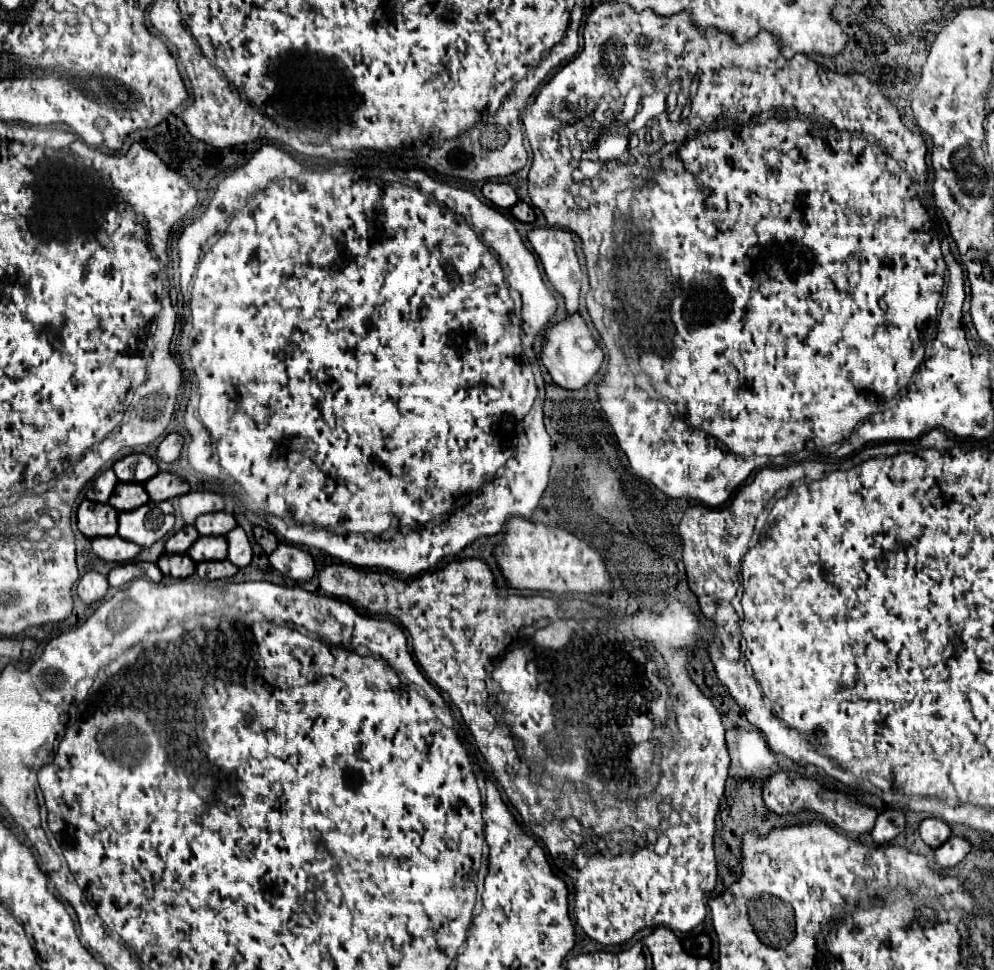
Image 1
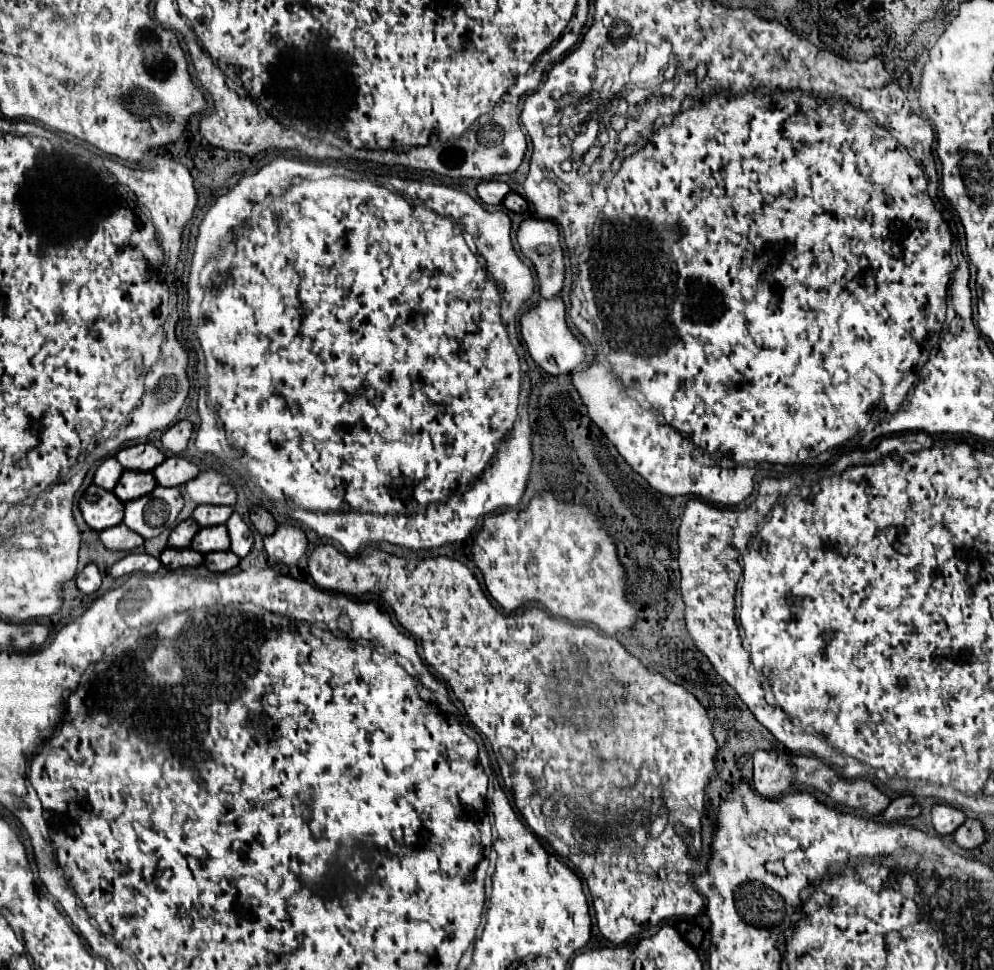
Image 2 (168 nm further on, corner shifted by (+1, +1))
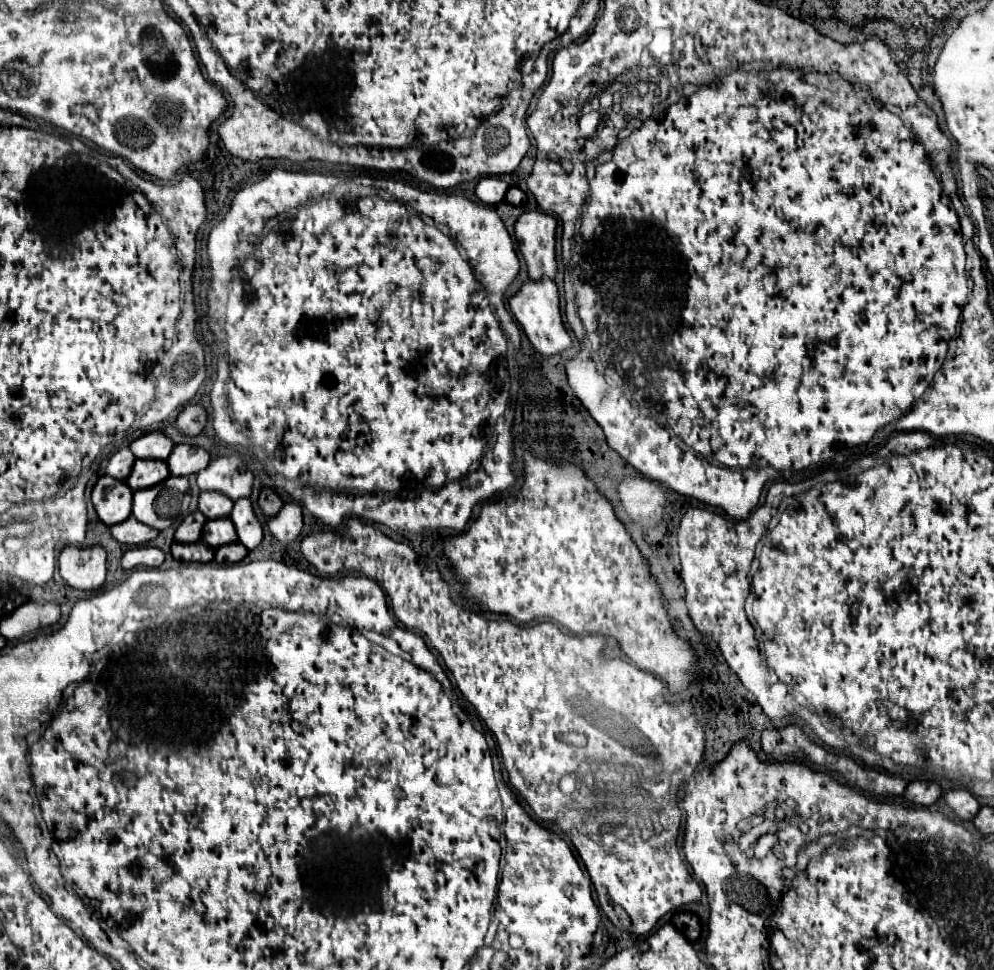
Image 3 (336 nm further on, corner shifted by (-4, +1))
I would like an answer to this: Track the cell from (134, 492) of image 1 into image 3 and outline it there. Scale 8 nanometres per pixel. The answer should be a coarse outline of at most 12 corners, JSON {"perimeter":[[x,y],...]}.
{"perimeter":[[137,459],[127,485],[137,489],[153,487],[171,473],[167,463]]}

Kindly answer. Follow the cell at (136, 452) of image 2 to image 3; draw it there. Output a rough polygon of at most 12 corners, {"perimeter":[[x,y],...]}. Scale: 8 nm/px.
{"perimeter":[[161,431],[131,443],[137,459],[167,459],[173,441]]}

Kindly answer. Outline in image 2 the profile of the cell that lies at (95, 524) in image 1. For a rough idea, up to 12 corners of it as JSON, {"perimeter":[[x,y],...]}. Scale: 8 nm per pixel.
{"perimeter":[[90,485],[80,511],[90,529],[122,523],[124,503]]}

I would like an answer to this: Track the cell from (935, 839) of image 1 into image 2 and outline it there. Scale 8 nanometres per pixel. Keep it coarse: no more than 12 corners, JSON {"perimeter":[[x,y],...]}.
{"perimeter":[[944,803],[932,809],[932,825],[940,835],[954,833],[966,815]]}

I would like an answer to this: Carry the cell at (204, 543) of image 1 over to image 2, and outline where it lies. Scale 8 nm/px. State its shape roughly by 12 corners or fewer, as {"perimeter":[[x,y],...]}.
{"perimeter":[[224,525],[200,529],[190,545],[206,555],[228,551],[230,539]]}

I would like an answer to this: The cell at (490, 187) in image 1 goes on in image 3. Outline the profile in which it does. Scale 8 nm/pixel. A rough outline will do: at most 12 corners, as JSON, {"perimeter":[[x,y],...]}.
{"perimeter":[[483,177],[475,195],[485,205],[505,199],[509,185],[497,177]]}

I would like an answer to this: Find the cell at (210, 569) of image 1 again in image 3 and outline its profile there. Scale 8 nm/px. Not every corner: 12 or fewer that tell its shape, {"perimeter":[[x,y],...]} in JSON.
{"perimeter":[[229,543],[215,549],[219,565],[239,563],[247,555],[241,543]]}

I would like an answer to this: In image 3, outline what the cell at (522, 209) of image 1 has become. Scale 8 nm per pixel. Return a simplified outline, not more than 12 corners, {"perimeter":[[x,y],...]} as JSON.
{"perimeter":[[509,187],[505,201],[523,207],[525,193],[519,187]]}

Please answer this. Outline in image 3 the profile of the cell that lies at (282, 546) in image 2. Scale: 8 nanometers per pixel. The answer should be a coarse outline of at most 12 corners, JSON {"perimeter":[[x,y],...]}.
{"perimeter":[[285,503],[269,529],[281,543],[295,541],[303,527],[301,507]]}

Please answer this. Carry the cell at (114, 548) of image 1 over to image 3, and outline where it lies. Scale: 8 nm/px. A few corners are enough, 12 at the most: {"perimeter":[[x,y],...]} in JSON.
{"perimeter":[[133,515],[111,527],[125,545],[143,545],[159,531],[139,523]]}

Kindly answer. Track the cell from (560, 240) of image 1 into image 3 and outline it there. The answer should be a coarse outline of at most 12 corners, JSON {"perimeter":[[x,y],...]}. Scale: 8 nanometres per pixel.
{"perimeter":[[525,211],[515,239],[531,279],[555,277],[557,221]]}

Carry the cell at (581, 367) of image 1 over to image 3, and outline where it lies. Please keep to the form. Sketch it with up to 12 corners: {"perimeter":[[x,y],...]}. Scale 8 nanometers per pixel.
{"perimeter":[[527,279],[509,309],[541,355],[571,347],[553,279]]}

